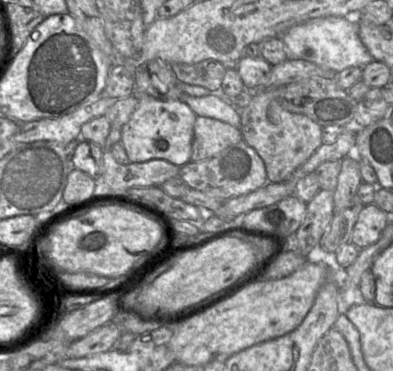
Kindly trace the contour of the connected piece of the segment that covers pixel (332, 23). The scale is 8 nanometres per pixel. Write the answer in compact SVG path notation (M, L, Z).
M329 16L295 25L280 37L288 60L310 61L322 69L338 73L350 67L362 67L374 61L359 37L358 21L354 17Z

